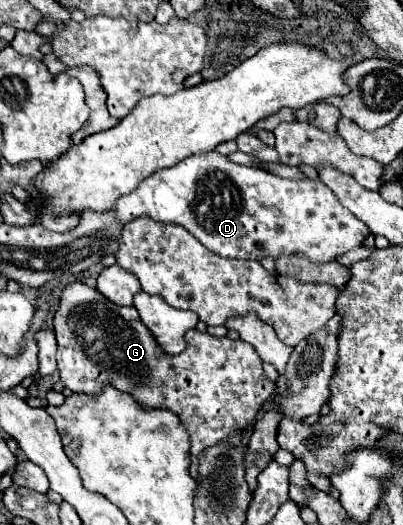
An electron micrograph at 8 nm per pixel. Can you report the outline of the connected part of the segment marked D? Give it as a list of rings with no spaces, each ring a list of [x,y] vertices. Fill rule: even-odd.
[[[218,151],[192,155],[174,167],[152,173],[136,191],[120,197],[114,209],[122,223],[140,215],[176,223],[186,227],[208,251],[246,261],[292,253],[304,255],[312,263],[328,263],[360,247],[370,235],[370,229],[342,207],[322,181],[282,179],[260,167],[236,165]]]

